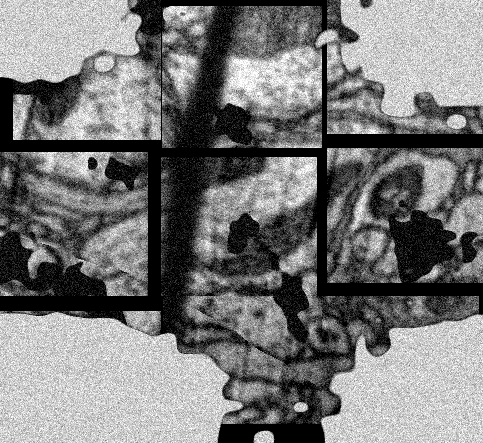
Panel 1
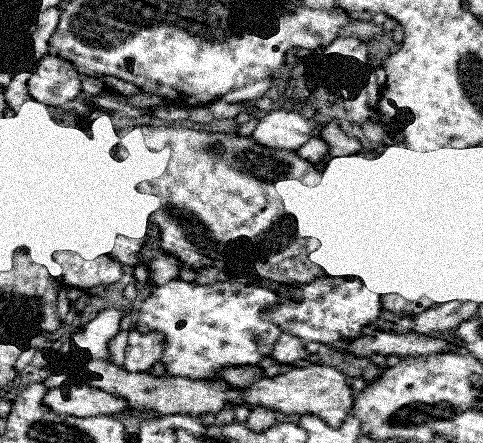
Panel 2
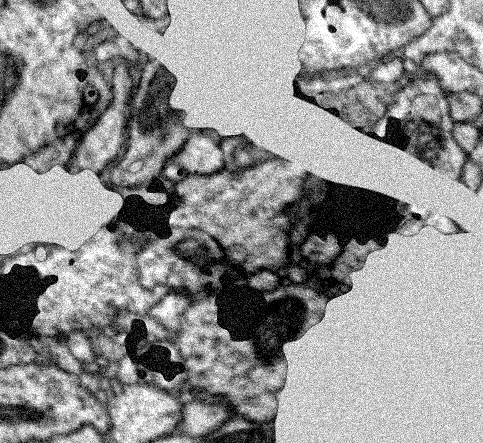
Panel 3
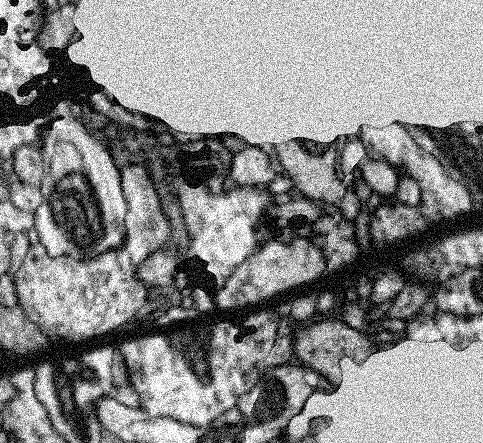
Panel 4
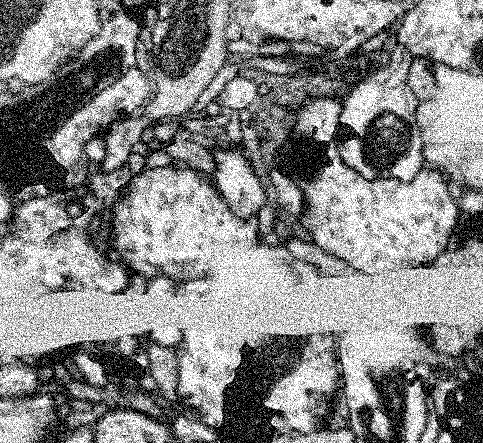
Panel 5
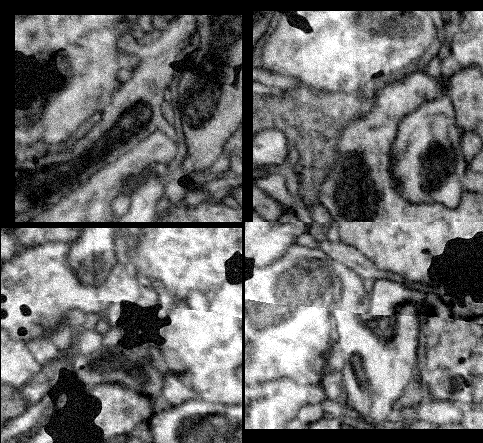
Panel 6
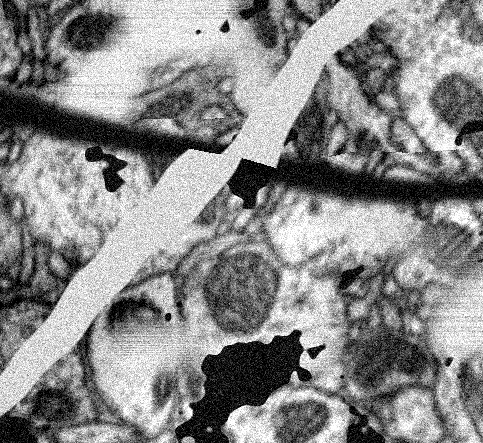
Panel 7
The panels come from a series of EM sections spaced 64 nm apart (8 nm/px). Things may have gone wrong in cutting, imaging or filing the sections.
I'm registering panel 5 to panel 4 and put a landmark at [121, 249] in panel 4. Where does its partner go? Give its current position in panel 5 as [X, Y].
[340, 179]

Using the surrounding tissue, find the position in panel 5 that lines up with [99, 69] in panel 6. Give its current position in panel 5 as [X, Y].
[73, 3]

